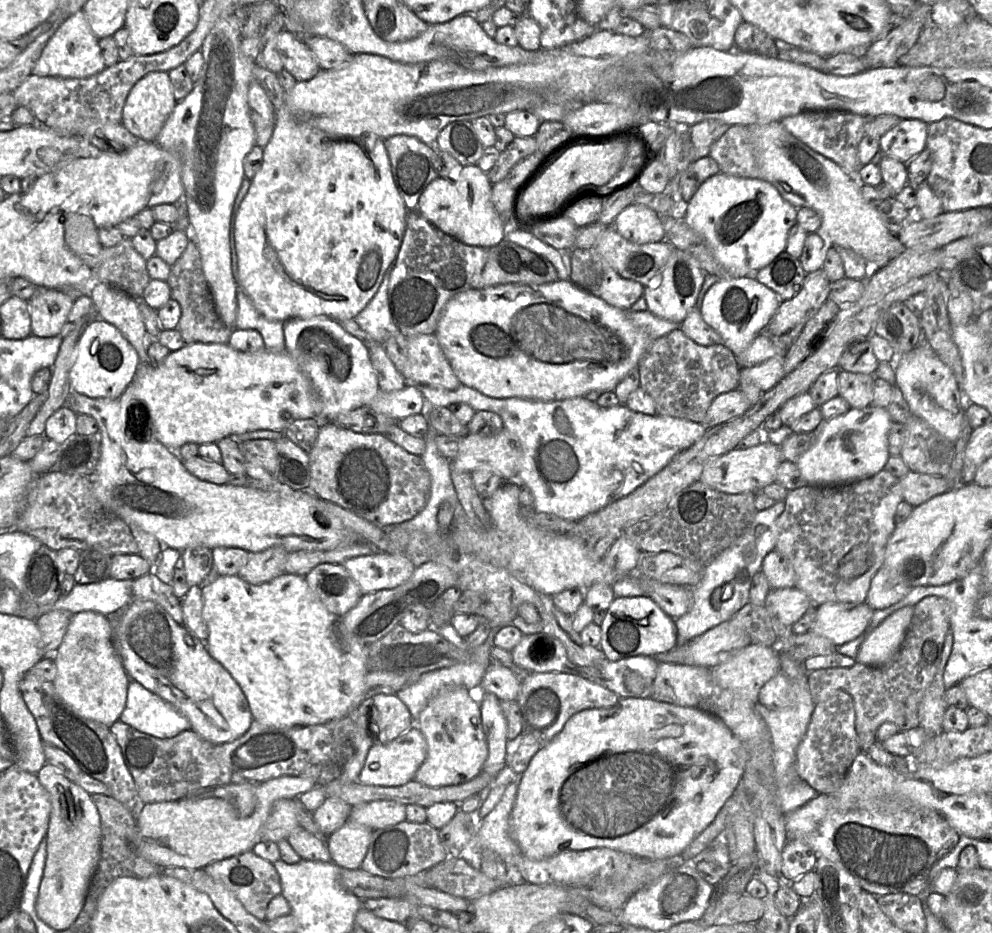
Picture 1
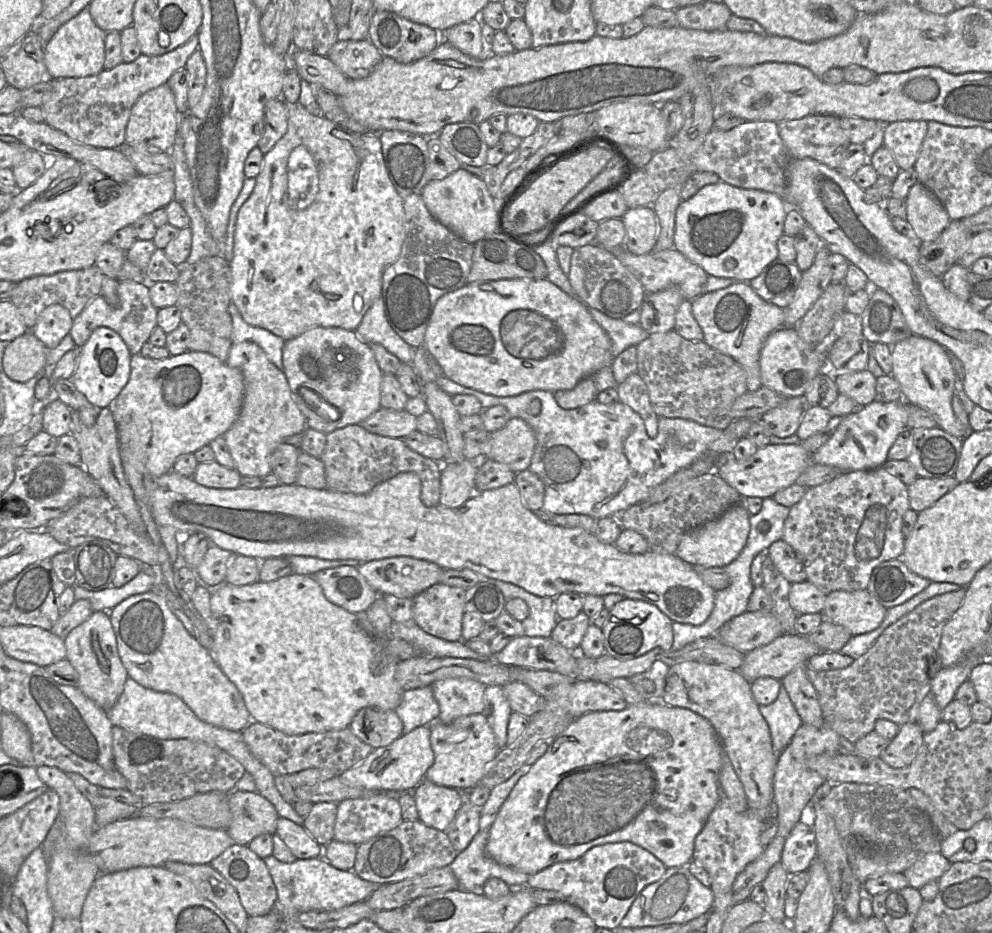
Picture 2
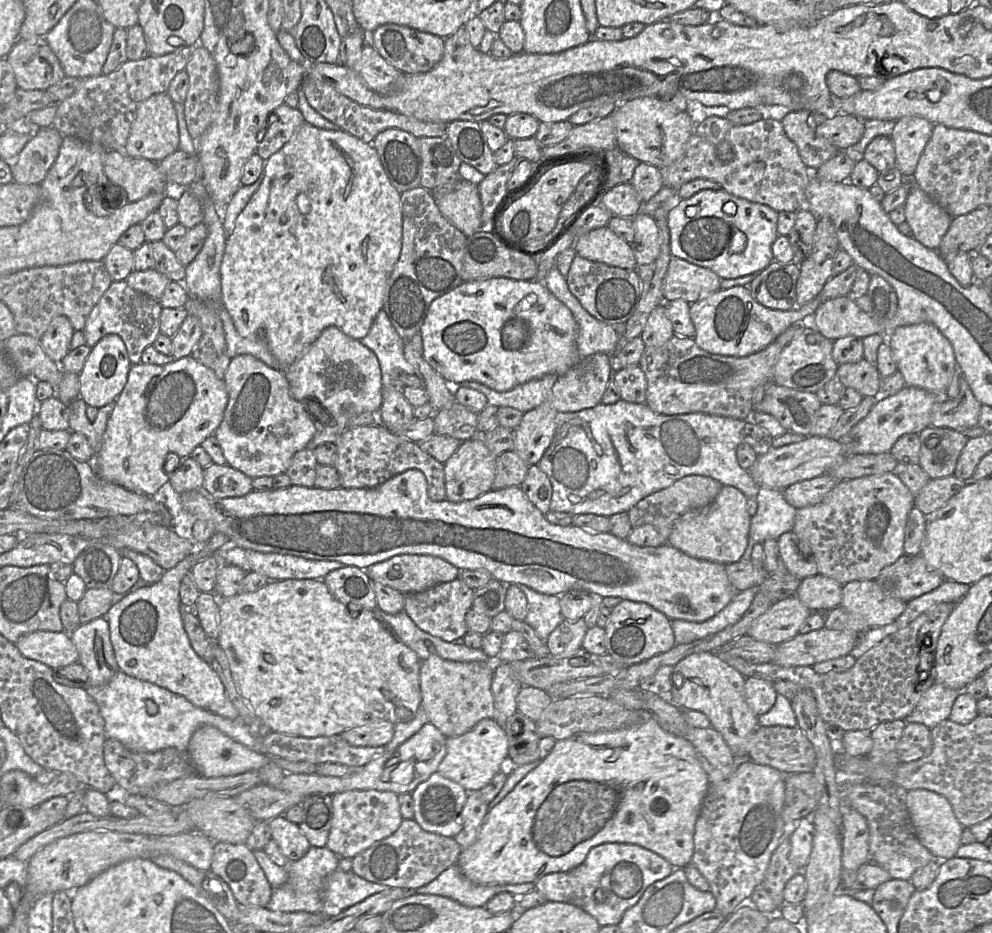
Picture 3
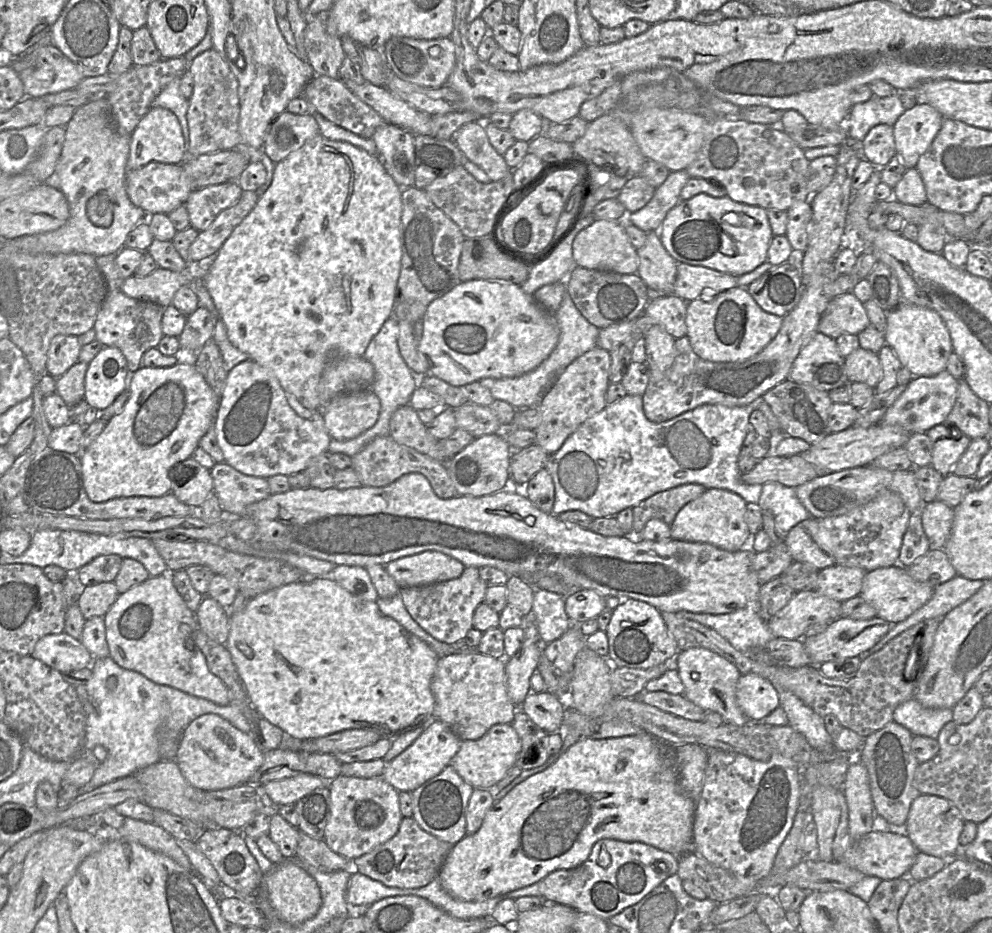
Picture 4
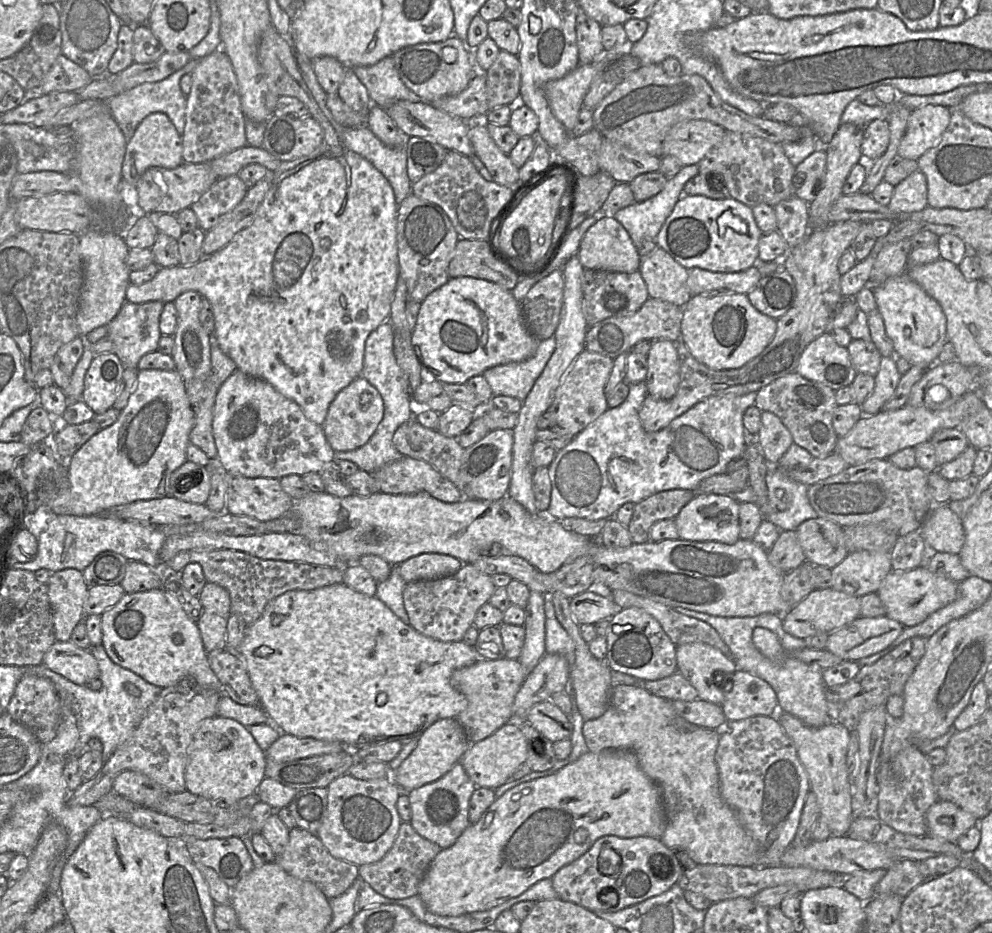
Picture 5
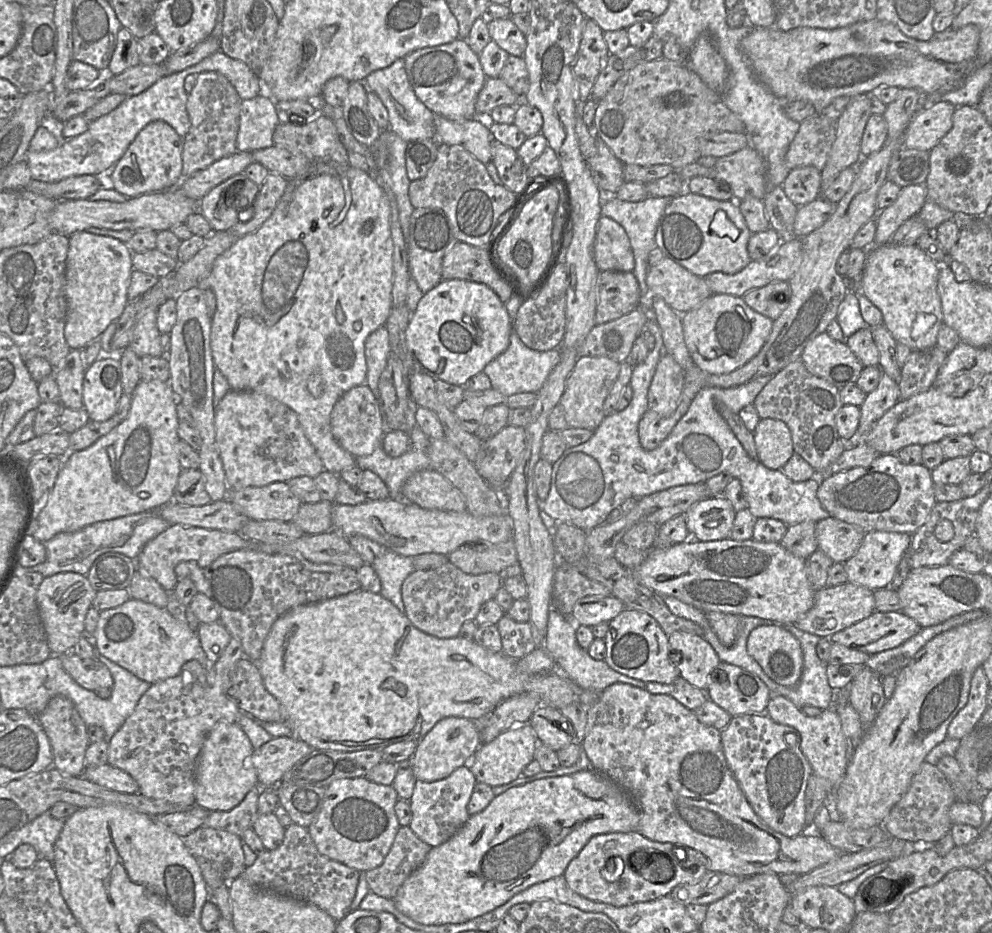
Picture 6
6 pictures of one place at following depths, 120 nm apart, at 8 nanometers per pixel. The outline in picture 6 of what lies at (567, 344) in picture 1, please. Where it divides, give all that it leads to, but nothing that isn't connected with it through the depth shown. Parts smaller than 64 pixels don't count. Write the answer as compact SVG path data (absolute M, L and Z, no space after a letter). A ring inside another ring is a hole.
M441 280L424 293L416 310L411 314L406 329L406 346L413 360L413 370L431 376L435 380L464 387L469 378L483 371L494 358L503 353L513 329L505 304L488 286L468 280Z

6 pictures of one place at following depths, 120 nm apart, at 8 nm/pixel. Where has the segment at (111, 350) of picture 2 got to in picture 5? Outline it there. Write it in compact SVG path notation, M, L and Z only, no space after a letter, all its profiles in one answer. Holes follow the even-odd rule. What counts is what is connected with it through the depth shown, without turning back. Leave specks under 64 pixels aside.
M115 353L96 355L85 378L81 401L99 415L113 407L119 394L123 366Z

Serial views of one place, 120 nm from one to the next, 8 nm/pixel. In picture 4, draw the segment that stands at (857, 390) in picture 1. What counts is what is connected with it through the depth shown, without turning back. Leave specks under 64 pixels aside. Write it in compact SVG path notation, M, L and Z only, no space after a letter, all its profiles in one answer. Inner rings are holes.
M859 347L845 357L844 364L849 383L861 382L874 389L882 378L878 353Z

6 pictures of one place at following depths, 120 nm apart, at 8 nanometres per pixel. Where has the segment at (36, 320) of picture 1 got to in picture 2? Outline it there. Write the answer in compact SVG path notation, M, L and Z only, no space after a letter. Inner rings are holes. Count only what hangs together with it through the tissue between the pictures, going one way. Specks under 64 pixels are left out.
M61 305L46 307L38 316L31 333L46 349L53 349L70 332L72 321L69 311Z

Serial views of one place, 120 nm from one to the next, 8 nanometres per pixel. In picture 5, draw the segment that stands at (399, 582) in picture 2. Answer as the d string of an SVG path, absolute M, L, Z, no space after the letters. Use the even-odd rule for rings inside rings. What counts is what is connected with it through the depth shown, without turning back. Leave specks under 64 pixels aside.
M422 553L413 556L397 566L406 583L432 580L455 574L463 563L451 556L440 553Z

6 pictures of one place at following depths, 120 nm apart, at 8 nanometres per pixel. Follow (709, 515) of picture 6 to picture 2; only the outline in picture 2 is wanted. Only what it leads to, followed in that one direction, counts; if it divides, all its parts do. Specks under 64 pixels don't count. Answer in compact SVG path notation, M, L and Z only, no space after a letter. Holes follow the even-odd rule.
M744 502L730 507L719 518L686 532L680 539L675 555L691 566L720 568L730 564L744 548L750 530Z

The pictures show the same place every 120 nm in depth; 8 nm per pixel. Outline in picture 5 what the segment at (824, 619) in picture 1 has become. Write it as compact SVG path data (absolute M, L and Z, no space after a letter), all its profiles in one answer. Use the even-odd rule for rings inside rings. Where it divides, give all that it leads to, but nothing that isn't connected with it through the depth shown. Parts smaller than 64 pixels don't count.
M922 564L907 571L891 570L876 592L883 602L886 616L904 627L923 622L930 614L953 602L958 596L958 583L940 574L931 572Z

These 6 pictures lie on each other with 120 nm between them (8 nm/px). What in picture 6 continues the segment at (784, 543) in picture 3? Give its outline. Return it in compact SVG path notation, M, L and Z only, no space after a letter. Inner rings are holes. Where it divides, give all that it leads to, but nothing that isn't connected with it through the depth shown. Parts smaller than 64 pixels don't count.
M831 516L816 522L815 526L818 549L834 563L844 563L850 559L858 550L865 534L859 527Z

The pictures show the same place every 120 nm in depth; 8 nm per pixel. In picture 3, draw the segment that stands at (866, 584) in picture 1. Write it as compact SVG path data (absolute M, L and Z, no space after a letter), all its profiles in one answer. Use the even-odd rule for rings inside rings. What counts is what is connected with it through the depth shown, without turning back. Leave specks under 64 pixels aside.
M894 472L839 481L818 504L797 509L792 532L811 549L818 574L844 585L851 581L875 580L881 570L904 554L905 527L915 506L913 494Z

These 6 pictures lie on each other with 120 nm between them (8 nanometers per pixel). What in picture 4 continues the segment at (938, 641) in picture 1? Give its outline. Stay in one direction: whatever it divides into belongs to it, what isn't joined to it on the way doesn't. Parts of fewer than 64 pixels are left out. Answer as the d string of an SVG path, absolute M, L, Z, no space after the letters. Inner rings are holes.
M661 612L670 635L679 651L694 647L709 649L734 664L741 674L755 673L767 679L777 691L787 690L801 699L817 714L834 715L842 725L866 738L893 720L898 705L914 697L917 681L922 674L943 617L923 620L890 640L879 651L862 660L855 675L848 679L833 679L822 675L816 665L788 667L768 665L751 659L735 649L715 630L696 621Z

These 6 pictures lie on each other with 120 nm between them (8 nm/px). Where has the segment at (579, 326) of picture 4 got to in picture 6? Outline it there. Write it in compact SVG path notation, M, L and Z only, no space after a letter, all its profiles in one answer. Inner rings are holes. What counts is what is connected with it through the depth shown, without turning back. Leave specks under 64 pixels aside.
M512 329L507 349L489 362L484 367L483 372L490 379L491 388L502 393L504 396L523 392L537 393L559 360L559 349L549 351L529 349Z

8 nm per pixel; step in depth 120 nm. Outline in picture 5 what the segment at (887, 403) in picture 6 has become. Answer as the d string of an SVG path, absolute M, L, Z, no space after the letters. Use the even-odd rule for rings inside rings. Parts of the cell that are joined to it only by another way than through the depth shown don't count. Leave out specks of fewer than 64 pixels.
M882 357L879 370L875 375L875 386L872 393L860 405L864 416L877 414L883 405L892 397L901 375L898 373L895 357Z

